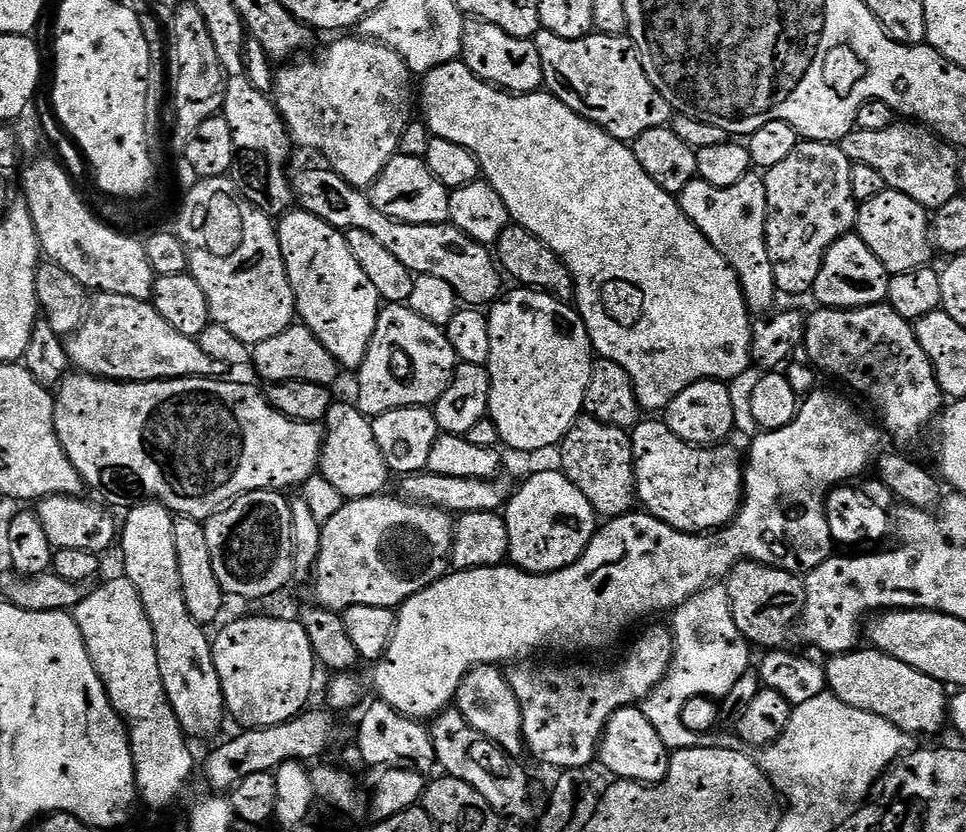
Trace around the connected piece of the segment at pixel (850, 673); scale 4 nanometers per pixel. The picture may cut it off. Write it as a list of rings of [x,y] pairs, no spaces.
[[[871,646],[836,654],[829,660],[832,661],[826,664],[828,691],[846,702],[846,706],[878,714],[912,738],[932,736],[949,723],[950,696],[944,693],[945,685],[922,674],[922,670],[914,670],[914,666],[906,666],[906,662],[898,662],[898,658],[890,658]]]

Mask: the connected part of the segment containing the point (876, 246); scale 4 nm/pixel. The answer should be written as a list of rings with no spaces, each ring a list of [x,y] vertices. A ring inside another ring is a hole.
[[[889,190],[878,194],[878,198],[870,198],[870,202],[860,204],[854,232],[862,238],[862,242],[866,242],[866,246],[870,246],[889,274],[912,272],[915,268],[933,263],[934,241],[929,209],[901,192]]]

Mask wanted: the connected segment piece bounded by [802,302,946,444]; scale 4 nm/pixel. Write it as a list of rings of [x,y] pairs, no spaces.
[[[886,302],[865,308],[820,306],[815,310],[807,313],[802,345],[813,368],[865,396],[876,411],[875,419],[884,420],[883,431],[900,444],[914,443],[931,424],[933,427],[945,407],[946,397],[909,320]]]

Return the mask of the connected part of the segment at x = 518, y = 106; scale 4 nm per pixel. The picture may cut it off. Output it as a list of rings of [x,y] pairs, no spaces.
[[[453,62],[451,64],[443,64],[438,66],[434,70],[423,73],[422,80],[424,85],[419,85],[418,88],[418,108],[422,113],[422,119],[427,124],[428,129],[431,130],[433,136],[438,138],[446,138],[446,142],[458,142],[458,146],[466,146],[466,150],[470,150],[470,154],[474,154],[474,158],[478,158],[480,163],[480,171],[483,179],[494,186],[494,190],[498,190],[498,194],[502,198],[502,202],[506,202],[506,210],[509,217],[515,223],[523,226],[526,230],[530,230],[530,234],[534,234],[539,240],[546,246],[550,246],[550,250],[554,250],[554,254],[560,256],[560,261],[567,266],[572,275],[572,287],[574,289],[574,307],[579,312],[581,318],[584,319],[584,325],[588,331],[588,336],[592,339],[592,347],[603,359],[613,360],[618,362],[618,366],[622,366],[622,370],[626,370],[626,374],[630,374],[632,384],[636,388],[636,397],[640,403],[641,409],[650,411],[649,413],[656,414],[661,410],[668,407],[668,403],[671,402],[678,394],[682,394],[682,390],[686,390],[686,386],[690,386],[694,382],[699,380],[719,380],[721,382],[732,382],[735,376],[743,374],[747,368],[750,368],[752,364],[752,325],[754,323],[753,317],[748,310],[748,303],[744,300],[744,292],[740,288],[740,280],[736,277],[736,272],[728,263],[726,258],[722,258],[722,254],[718,254],[718,250],[714,250],[714,246],[711,242],[704,237],[698,230],[698,226],[694,226],[694,222],[690,222],[690,218],[686,218],[686,214],[680,208],[679,199],[673,193],[662,190],[662,186],[658,186],[658,182],[654,182],[654,178],[650,178],[650,174],[646,174],[646,170],[642,170],[642,166],[638,166],[638,158],[634,158],[631,147],[625,141],[614,138],[610,134],[606,134],[606,130],[602,130],[594,122],[590,122],[586,118],[582,118],[574,110],[570,110],[570,106],[566,106],[566,102],[562,102],[557,96],[552,95],[547,90],[541,90],[539,92],[521,92],[519,94],[514,92],[506,92],[503,88],[496,88],[492,84],[488,84],[485,80],[479,80],[477,76],[470,71],[462,62]]]

